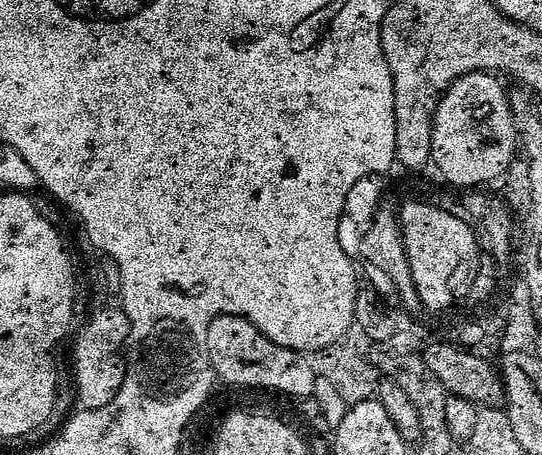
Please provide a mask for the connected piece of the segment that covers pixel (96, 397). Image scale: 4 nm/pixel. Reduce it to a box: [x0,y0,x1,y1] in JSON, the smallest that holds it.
[74,307,130,409]

